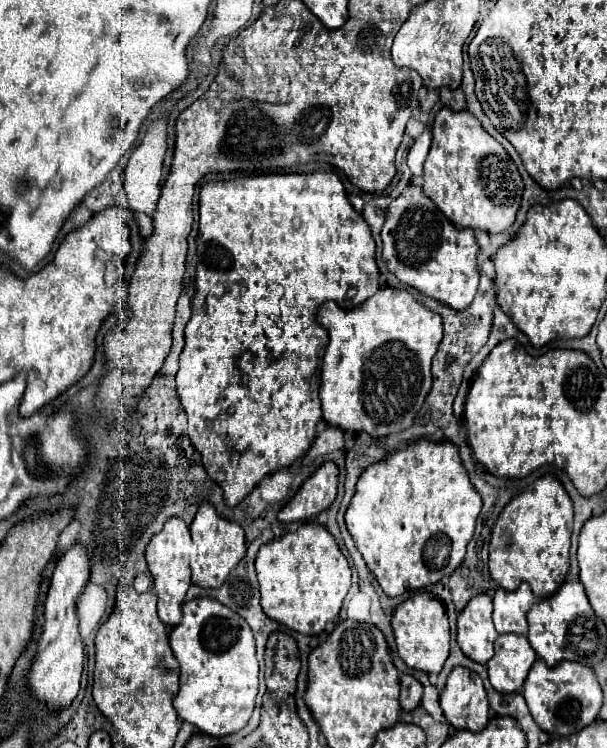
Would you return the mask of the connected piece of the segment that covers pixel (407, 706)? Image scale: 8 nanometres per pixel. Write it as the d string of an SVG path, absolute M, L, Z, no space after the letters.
M403 675L401 677L401 693L399 693L401 709L403 711L413 711L419 705L421 695L423 695L421 683L415 677L411 677L411 675Z

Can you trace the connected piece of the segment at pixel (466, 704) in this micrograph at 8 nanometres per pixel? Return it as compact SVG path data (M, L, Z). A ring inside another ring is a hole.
M455 667L441 695L445 719L455 729L481 731L489 721L489 701L481 677L465 667Z

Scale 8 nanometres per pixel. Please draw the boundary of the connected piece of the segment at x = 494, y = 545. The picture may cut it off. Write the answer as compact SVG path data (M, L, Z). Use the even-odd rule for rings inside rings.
M553 475L537 480L537 487L513 497L495 521L489 543L489 571L503 589L529 583L531 591L547 599L565 583L569 571L569 545L573 527L573 503L561 481Z

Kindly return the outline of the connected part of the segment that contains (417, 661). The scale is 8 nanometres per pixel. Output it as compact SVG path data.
M417 593L409 597L395 609L391 625L397 653L407 667L435 675L443 669L443 663L449 655L449 623L443 605L437 599L433 599L429 593Z

